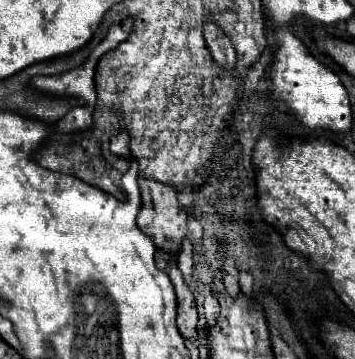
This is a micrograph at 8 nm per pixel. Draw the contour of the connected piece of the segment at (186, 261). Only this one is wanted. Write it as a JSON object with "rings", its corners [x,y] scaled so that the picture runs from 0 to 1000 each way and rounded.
{"rings":[[[515,671],[510,705],[504,705],[504,749],[510,749],[515,777],[521,777],[527,794],[538,794],[538,760],[544,760],[544,716],[538,716],[538,699],[544,699],[544,682]]]}

